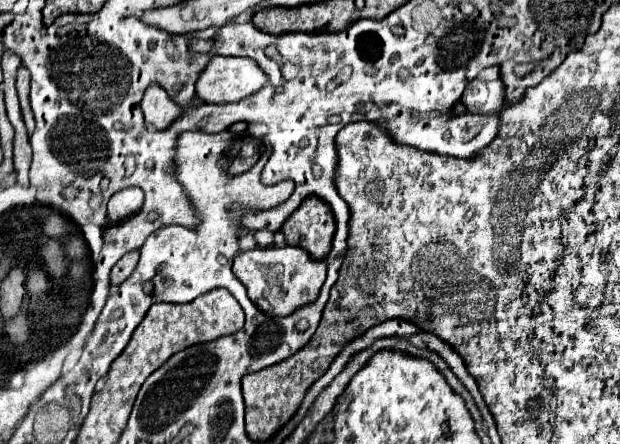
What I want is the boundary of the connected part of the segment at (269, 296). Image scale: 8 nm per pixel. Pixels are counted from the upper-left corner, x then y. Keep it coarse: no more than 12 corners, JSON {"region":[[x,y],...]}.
{"region":[[301,247],[239,253],[233,273],[267,315],[317,299],[325,259]]}

